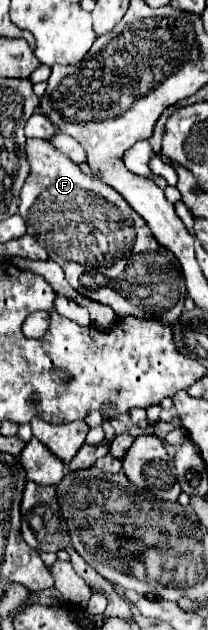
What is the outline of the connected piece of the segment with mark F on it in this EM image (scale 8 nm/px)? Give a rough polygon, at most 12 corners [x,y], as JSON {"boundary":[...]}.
{"boundary":[[28,139],[18,213],[84,297],[174,323],[184,277],[116,189]]}

